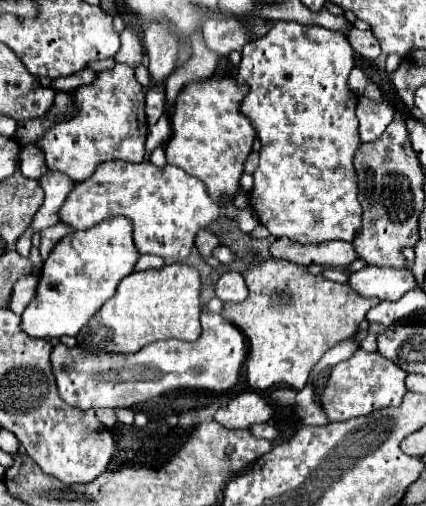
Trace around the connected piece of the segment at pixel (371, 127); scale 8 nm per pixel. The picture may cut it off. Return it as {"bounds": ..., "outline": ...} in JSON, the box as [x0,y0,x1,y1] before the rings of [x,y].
{"bounds":[357,96,395,142],"outline":[[[361,96],[357,104],[357,120],[359,120],[359,140],[371,142],[377,140],[389,122],[393,120],[395,108],[383,98],[383,100],[371,100]]]}

